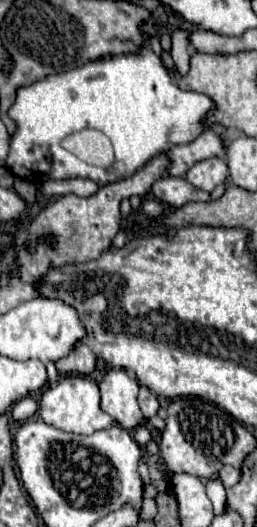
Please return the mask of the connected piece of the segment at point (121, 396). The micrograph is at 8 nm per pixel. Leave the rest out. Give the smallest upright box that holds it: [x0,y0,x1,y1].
[102,370,144,430]

